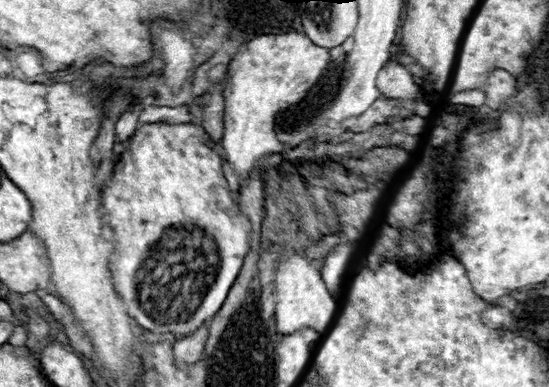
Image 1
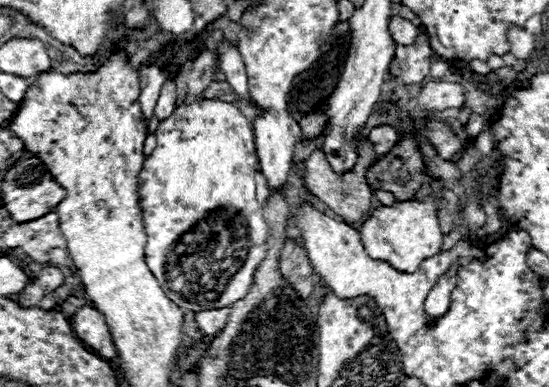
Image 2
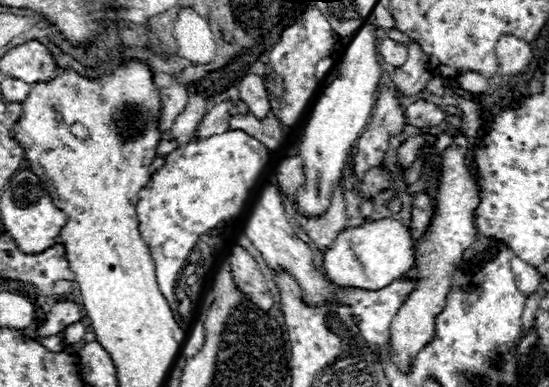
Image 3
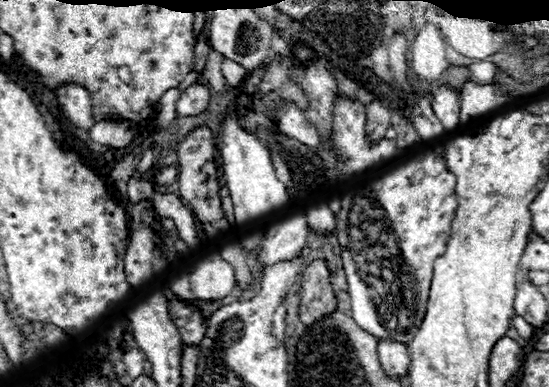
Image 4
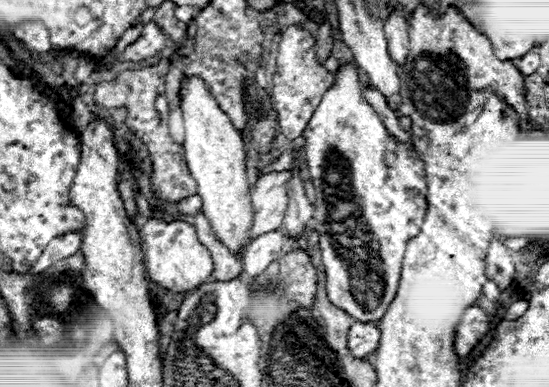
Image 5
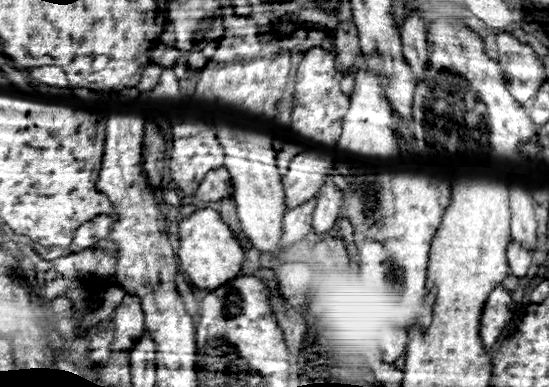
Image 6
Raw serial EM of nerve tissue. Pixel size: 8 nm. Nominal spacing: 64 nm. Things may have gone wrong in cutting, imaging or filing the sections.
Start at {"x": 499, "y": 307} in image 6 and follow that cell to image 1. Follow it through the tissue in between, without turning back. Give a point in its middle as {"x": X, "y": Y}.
{"x": 62, "y": 368}

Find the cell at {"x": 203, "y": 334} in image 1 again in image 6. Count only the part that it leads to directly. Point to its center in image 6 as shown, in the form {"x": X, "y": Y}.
{"x": 391, "y": 343}

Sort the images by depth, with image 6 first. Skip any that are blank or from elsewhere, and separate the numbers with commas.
6, 5, 4, 3, 2, 1

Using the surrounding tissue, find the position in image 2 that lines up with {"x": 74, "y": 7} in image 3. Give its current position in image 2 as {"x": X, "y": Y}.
{"x": 71, "y": 0}

